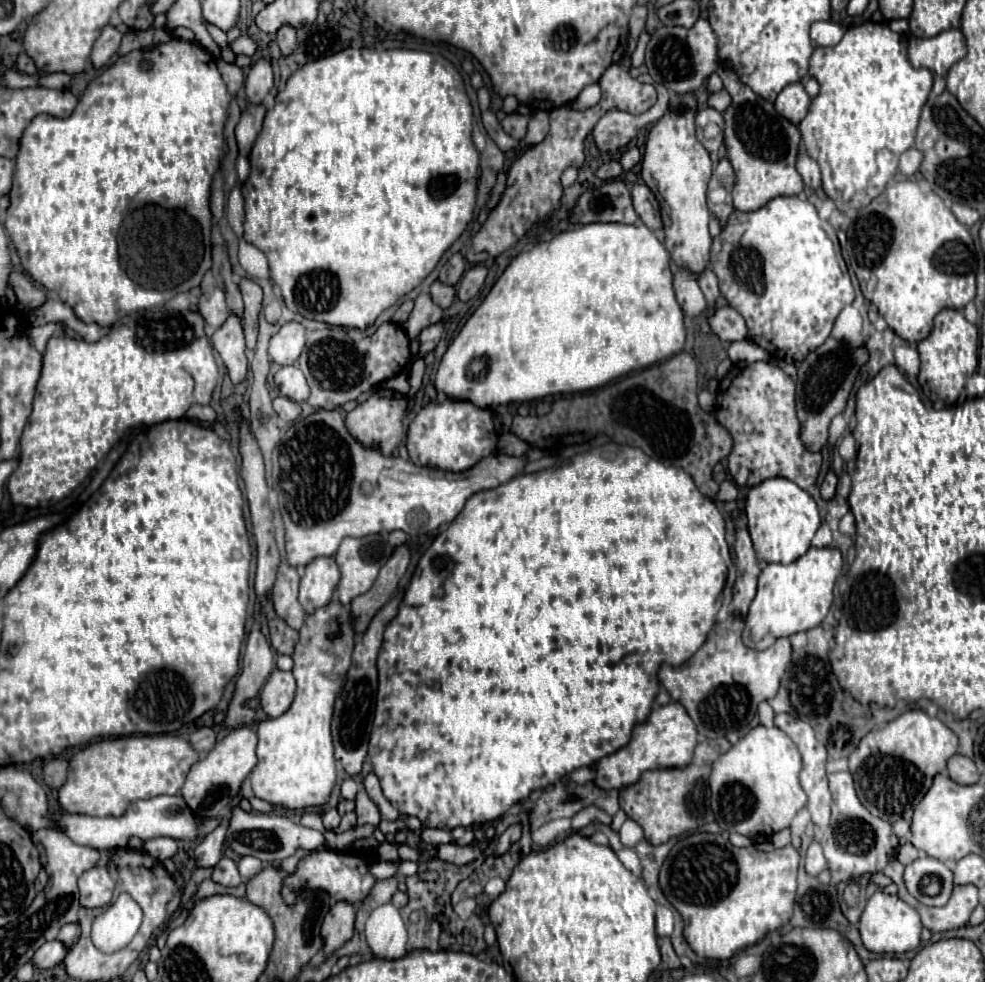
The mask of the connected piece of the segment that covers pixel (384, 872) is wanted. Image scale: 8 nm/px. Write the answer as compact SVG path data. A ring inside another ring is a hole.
M397 859L397 861L375 861L371 865L371 873L377 879L387 879L387 877L393 877L397 873L399 865L401 865L401 859Z

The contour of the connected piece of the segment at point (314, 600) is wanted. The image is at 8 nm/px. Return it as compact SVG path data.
M317 557L305 567L305 575L299 587L299 603L305 613L327 605L331 601L333 589L339 583L339 567L333 557Z

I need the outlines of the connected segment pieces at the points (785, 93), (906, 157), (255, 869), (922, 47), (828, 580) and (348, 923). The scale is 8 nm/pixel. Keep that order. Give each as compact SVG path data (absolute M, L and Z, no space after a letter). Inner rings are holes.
M791 83L777 95L775 109L777 109L779 115L787 117L793 125L799 125L801 119L807 115L809 103L811 103L811 99L805 93L803 85L801 83Z
M917 147L907 149L899 159L899 173L907 175L907 177L915 175L919 171L919 167L921 167L921 161L923 161L923 153Z
M241 857L241 861L239 861L239 873L241 873L243 881L253 877L255 873L259 873L261 867L263 867L263 863L259 859L255 859L255 857Z
M959 29L943 31L931 39L909 37L909 61L915 69L929 69L935 75L945 75L953 63L967 55L965 37Z
M811 547L803 557L789 565L781 563L767 565L759 575L757 595L745 619L745 635L749 637L749 647L767 649L779 637L789 637L793 633L817 627L825 619L833 603L833 585L837 573L841 573L841 565L843 559L839 549L831 547L823 549Z
M337 901L331 911L327 913L321 935L325 939L325 955L331 955L343 943L353 937L353 921L355 921L355 907L349 901Z

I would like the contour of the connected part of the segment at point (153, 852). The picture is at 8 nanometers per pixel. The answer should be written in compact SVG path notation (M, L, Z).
M157 837L157 839L149 839L147 843L144 843L143 849L154 859L163 861L173 857L178 850L178 846L177 841L173 841L171 837Z

